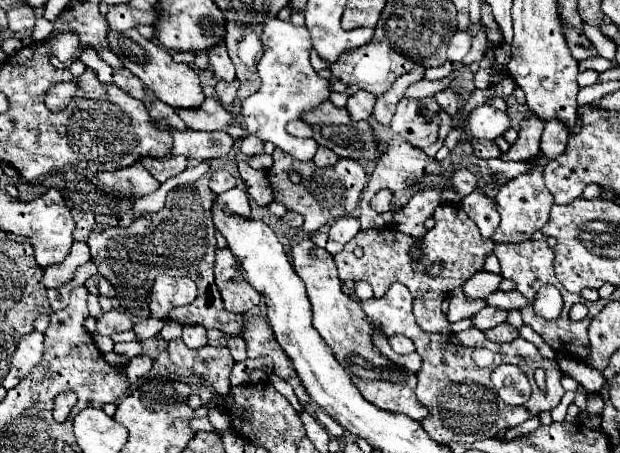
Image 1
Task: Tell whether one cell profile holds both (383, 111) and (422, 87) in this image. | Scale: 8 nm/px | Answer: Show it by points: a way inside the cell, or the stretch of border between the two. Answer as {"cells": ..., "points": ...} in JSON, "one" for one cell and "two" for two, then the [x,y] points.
{"cells":"two","points":[[405,97],[406,90],[412,84],[418,82],[418,80],[423,79]]}

